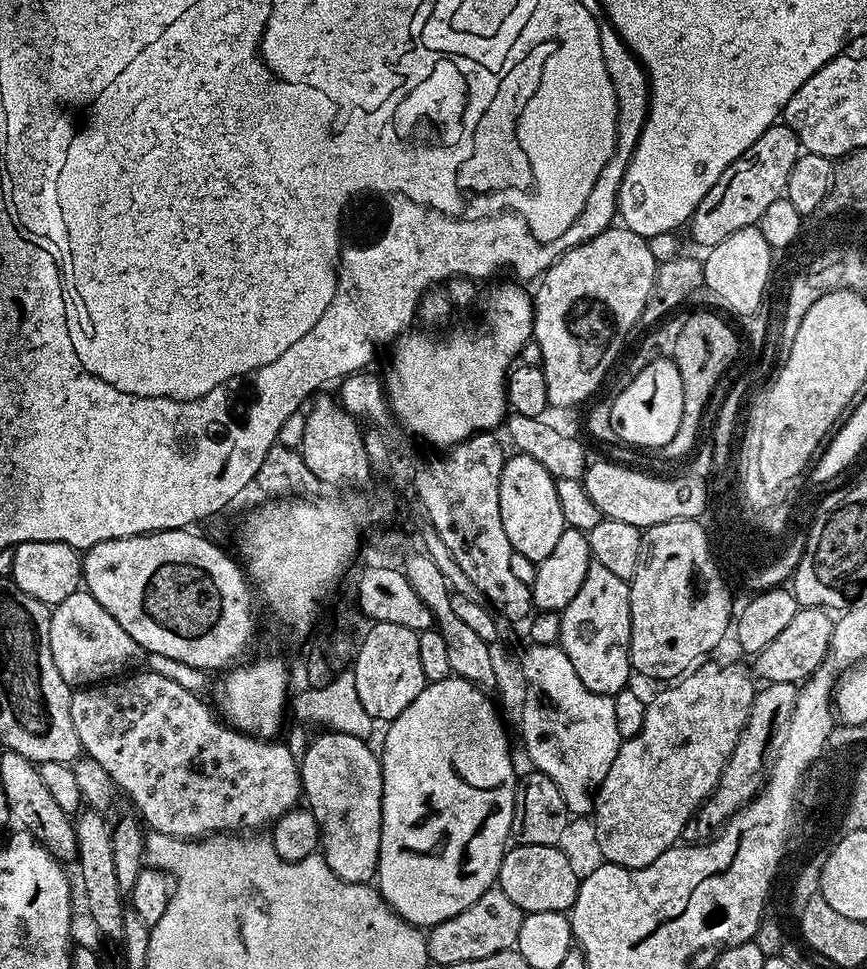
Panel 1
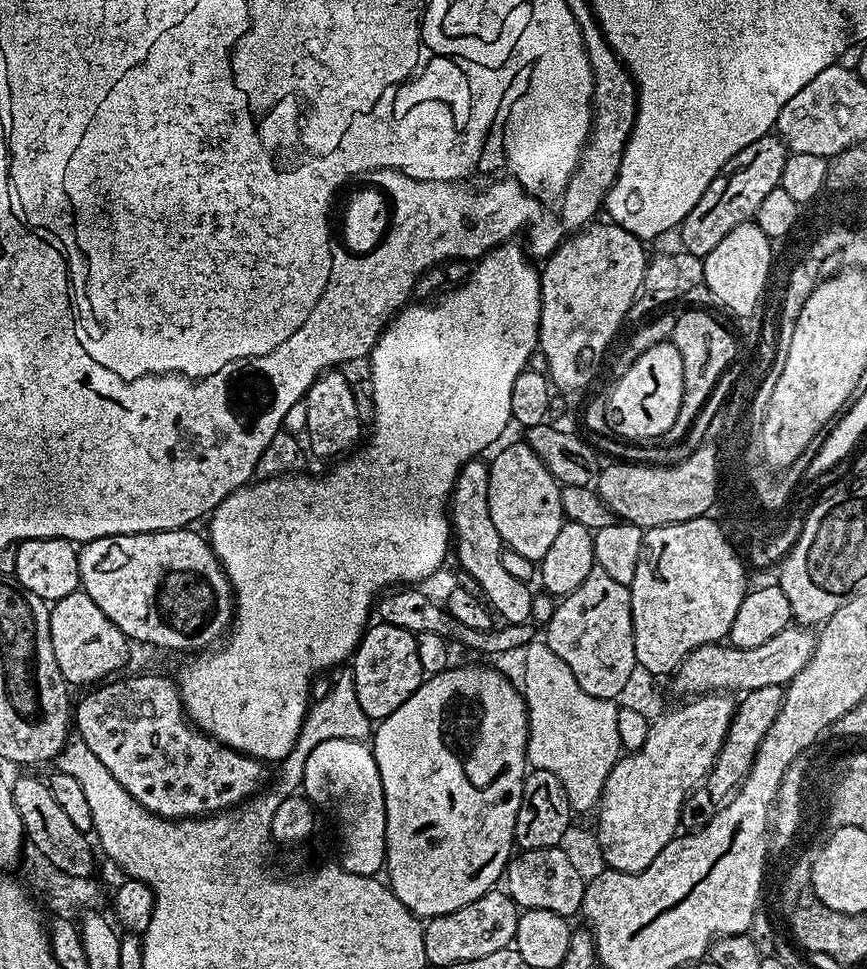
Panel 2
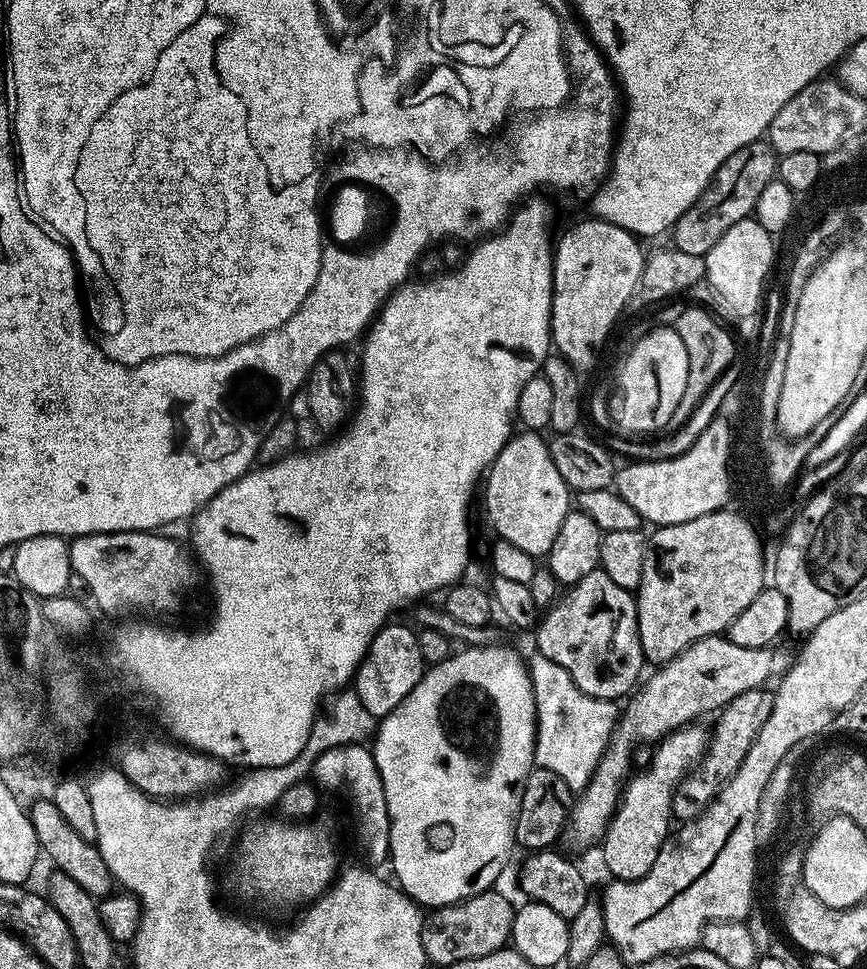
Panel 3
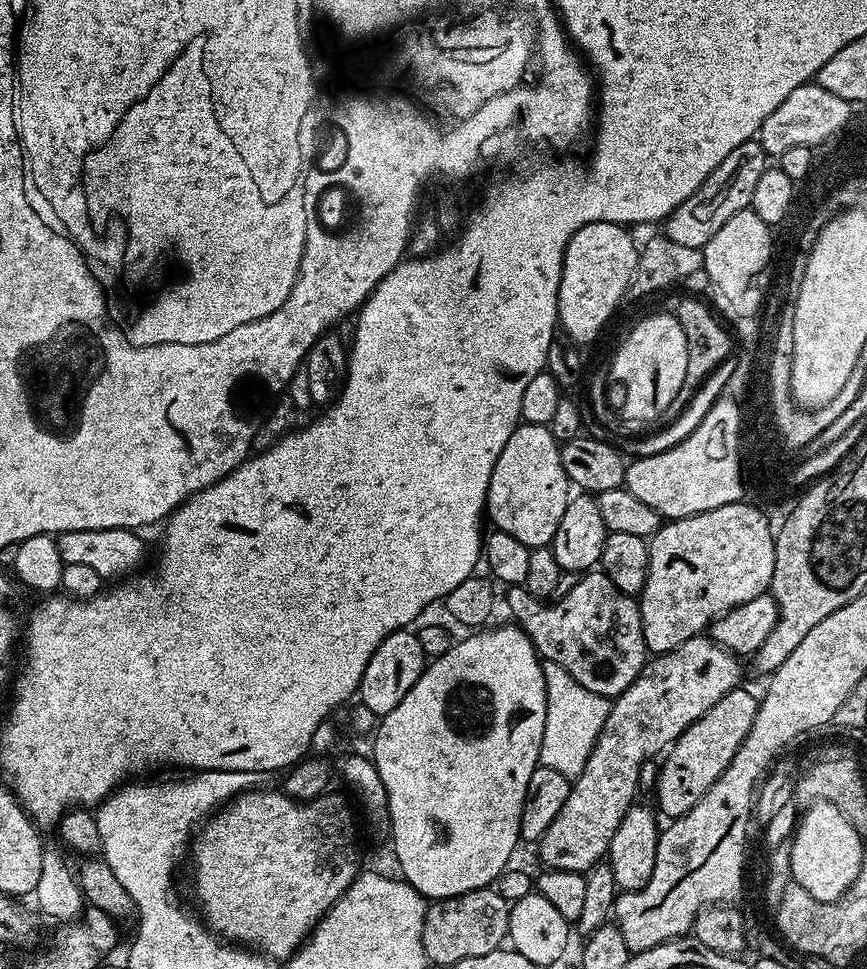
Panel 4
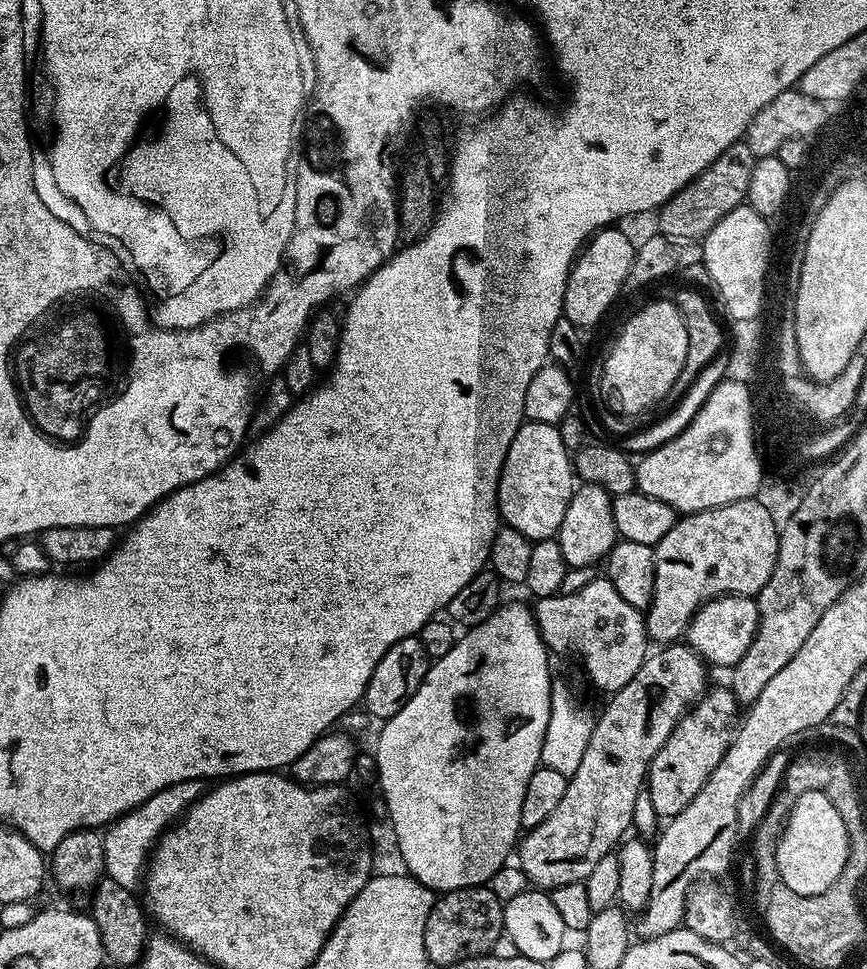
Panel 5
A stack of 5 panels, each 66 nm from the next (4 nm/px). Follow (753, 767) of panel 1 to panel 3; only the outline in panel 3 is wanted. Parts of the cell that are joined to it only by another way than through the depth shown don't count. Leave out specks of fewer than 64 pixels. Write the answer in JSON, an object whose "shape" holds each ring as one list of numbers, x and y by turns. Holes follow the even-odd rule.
{"shape":[[755,688,746,690,746,694,738,694,738,698,734,698,727,706,720,709,715,717,716,725,711,725,704,757,676,787,676,793,672,799,673,821,696,820,716,799,726,781,735,774,738,766,742,766,742,758,746,758,746,750,754,746,754,738,758,738,758,730,762,730,772,709,772,698,771,691]]}

